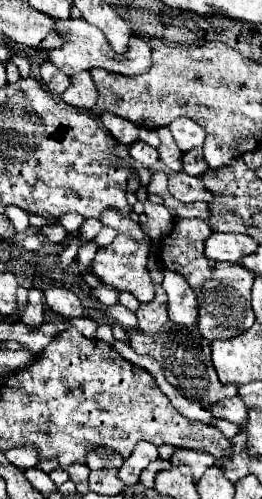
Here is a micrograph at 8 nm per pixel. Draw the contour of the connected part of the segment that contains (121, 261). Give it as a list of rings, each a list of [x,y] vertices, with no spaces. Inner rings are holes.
[[[119,234],[109,246],[101,246],[93,258],[91,270],[93,274],[107,286],[113,286],[117,290],[131,292],[139,302],[151,302],[155,298],[155,288],[147,270],[147,256],[149,256],[149,242],[147,240],[135,240],[127,234]]]

